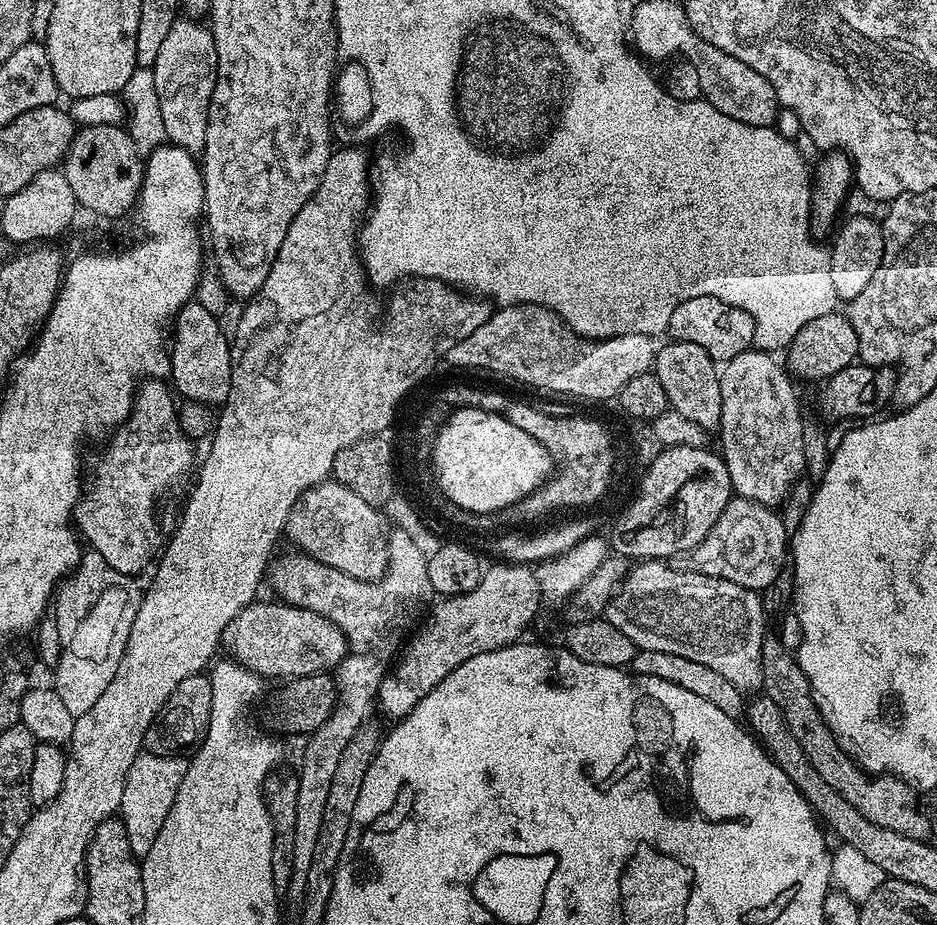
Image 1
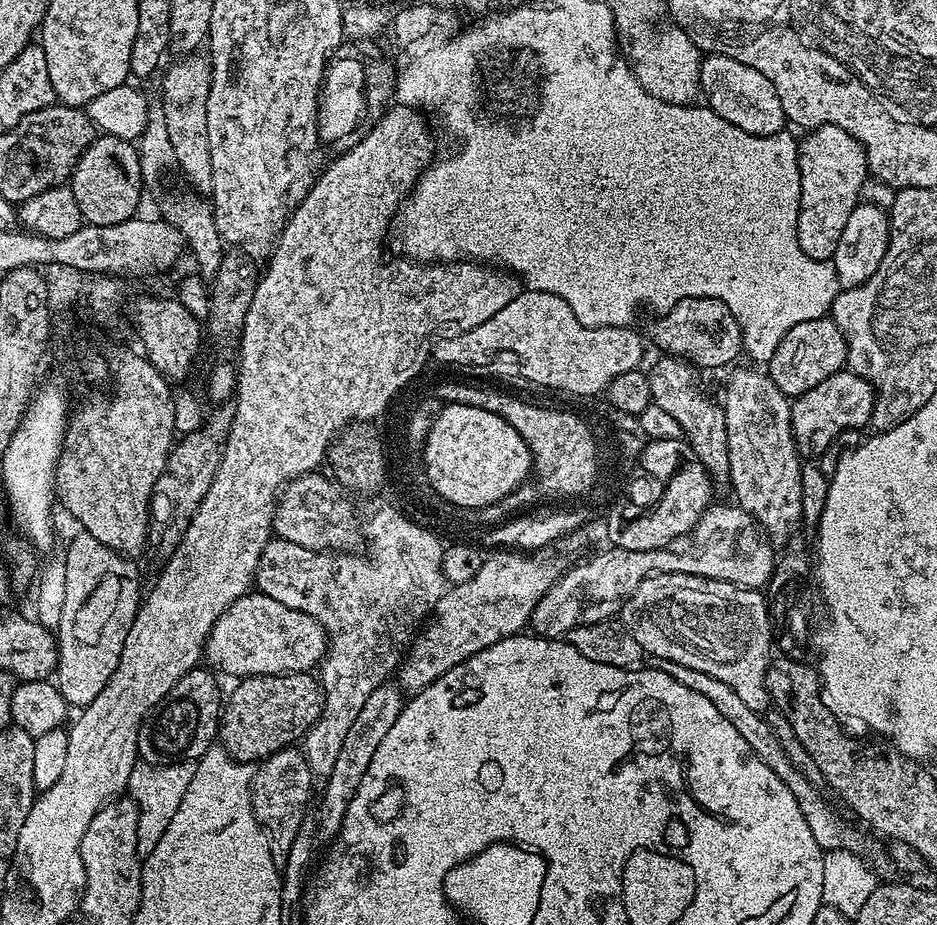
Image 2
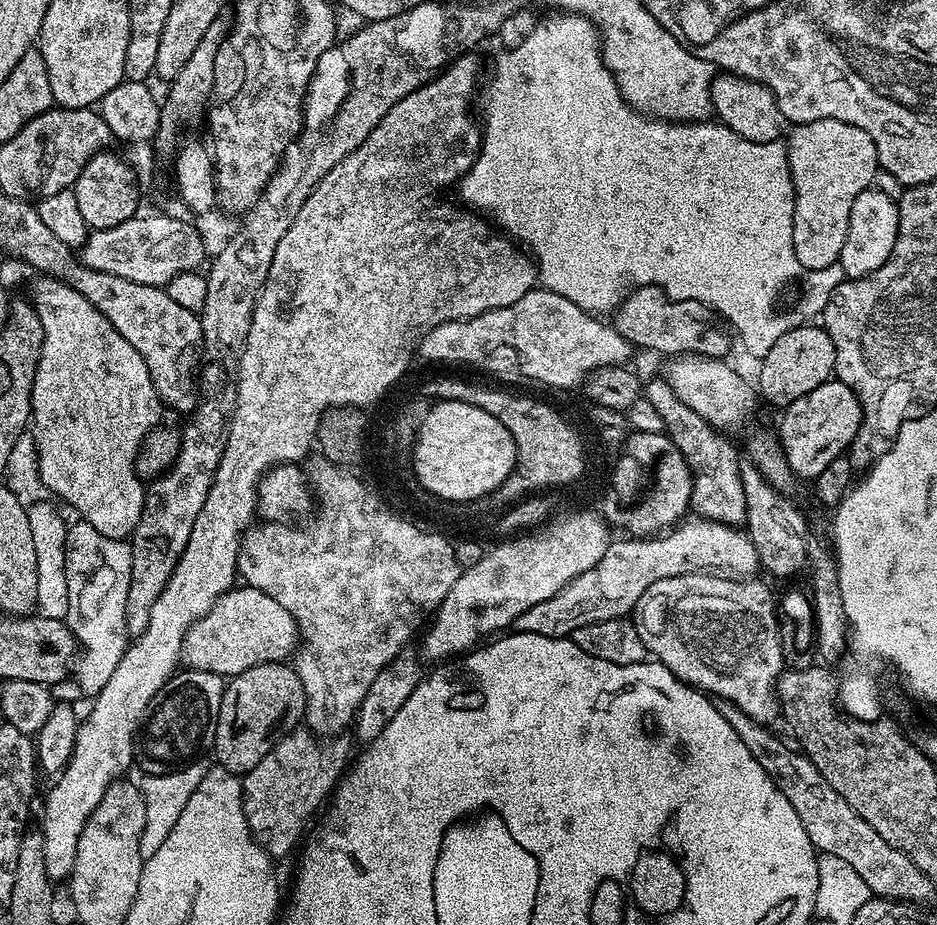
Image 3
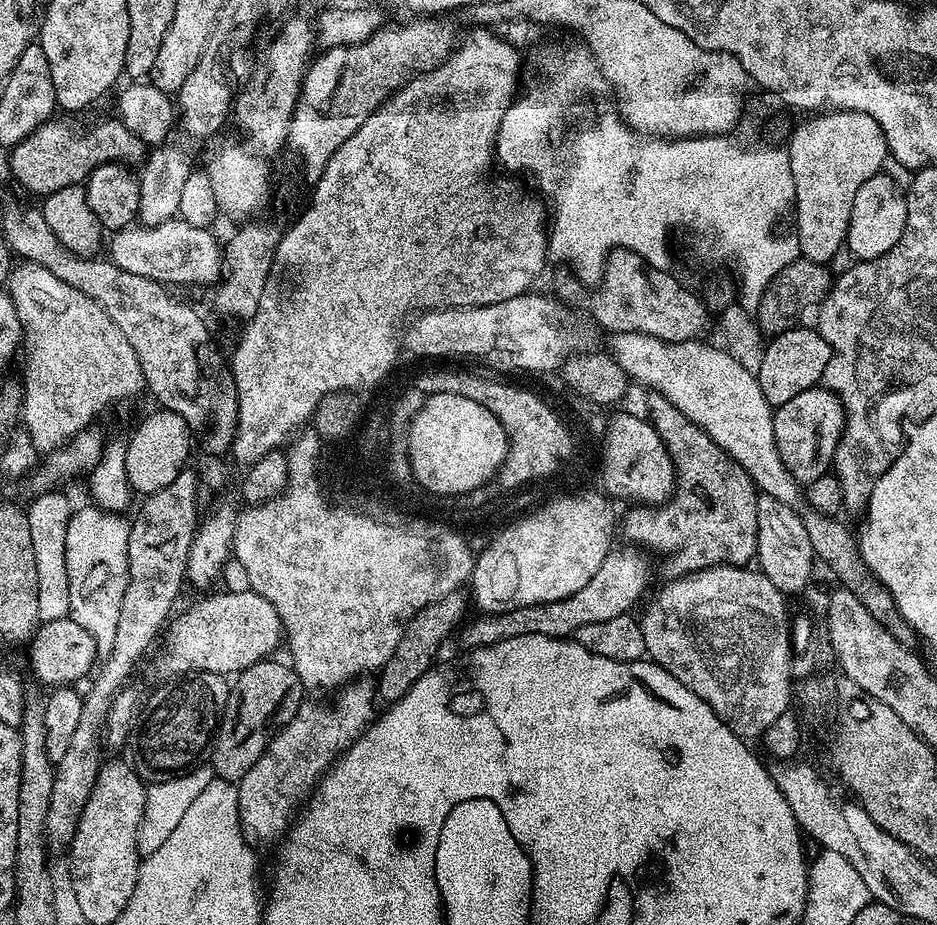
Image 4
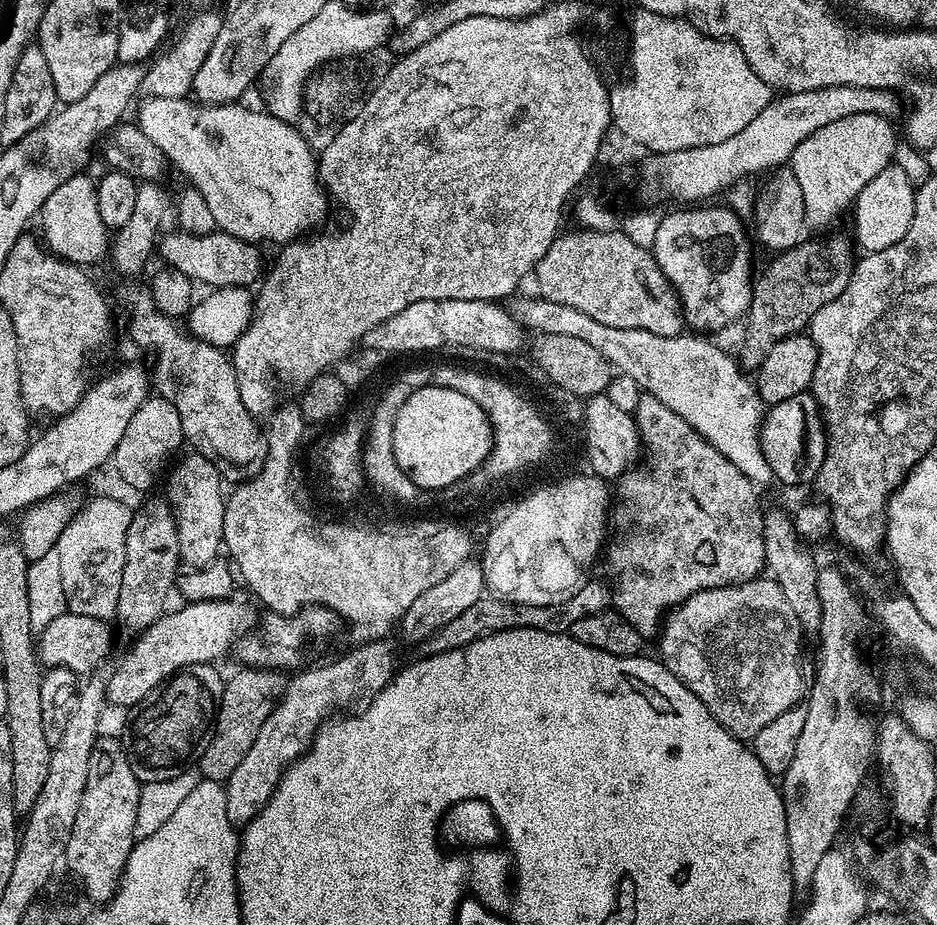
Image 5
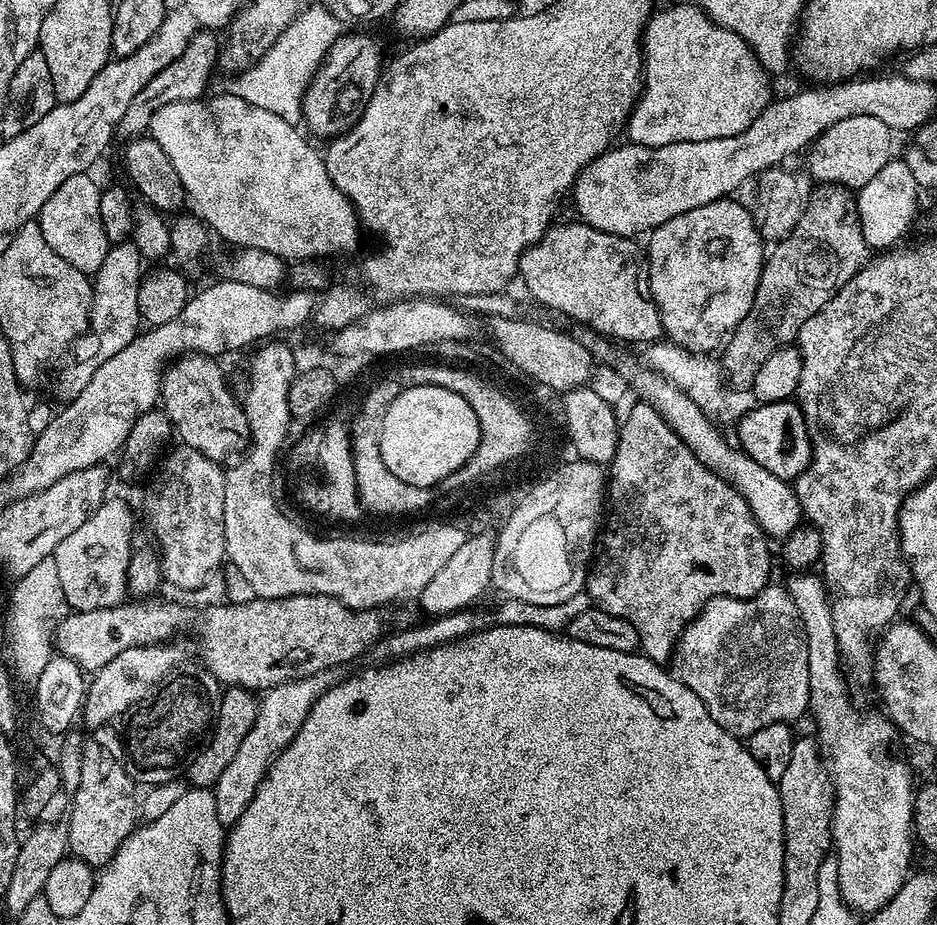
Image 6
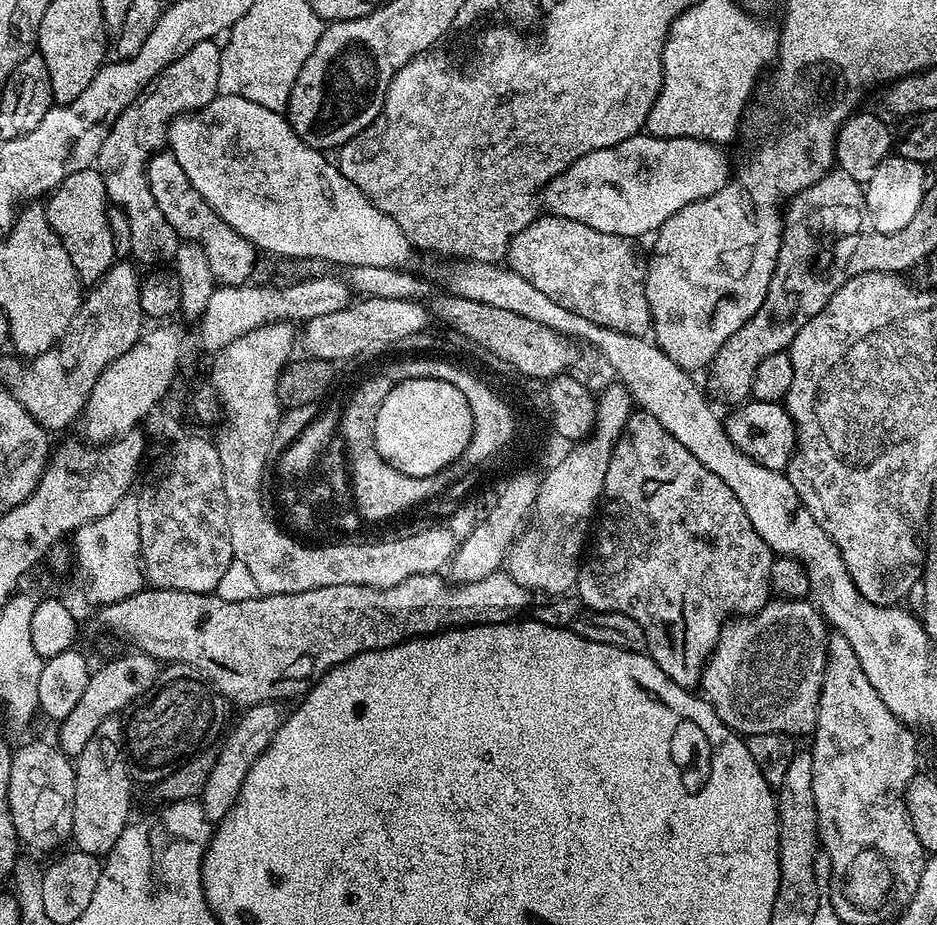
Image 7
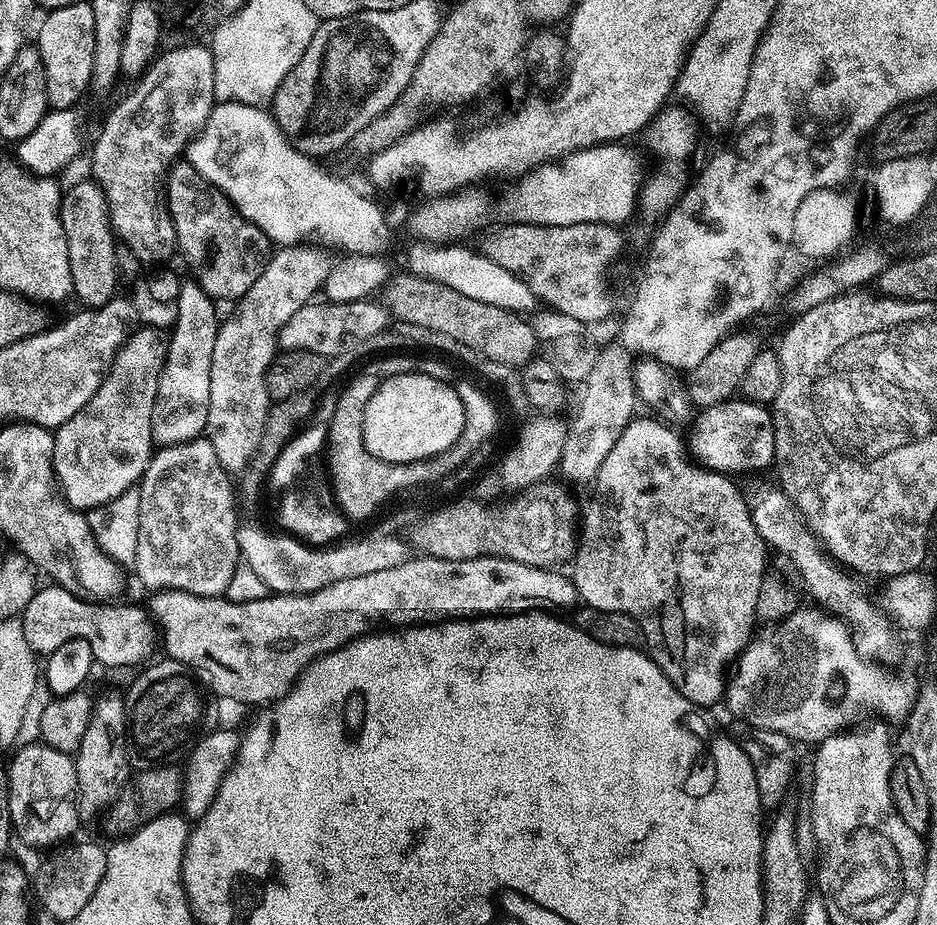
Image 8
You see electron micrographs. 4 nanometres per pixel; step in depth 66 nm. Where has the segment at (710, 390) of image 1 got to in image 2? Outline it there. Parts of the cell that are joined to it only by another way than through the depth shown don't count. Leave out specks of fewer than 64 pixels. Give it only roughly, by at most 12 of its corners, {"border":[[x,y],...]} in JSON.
{"border":[[664,354],[647,369],[652,402],[678,422],[713,485],[727,485],[723,407],[697,369]]}

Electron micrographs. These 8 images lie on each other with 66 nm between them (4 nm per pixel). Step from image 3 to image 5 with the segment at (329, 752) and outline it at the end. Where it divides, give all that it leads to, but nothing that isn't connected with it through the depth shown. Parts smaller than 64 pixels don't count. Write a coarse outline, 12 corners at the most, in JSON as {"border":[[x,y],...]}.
{"border":[[392,638],[289,679],[224,784],[246,825],[335,708],[398,668]]}

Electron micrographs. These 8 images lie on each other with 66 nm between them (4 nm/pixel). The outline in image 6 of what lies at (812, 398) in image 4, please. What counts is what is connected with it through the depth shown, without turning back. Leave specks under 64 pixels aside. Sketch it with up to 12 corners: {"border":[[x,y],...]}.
{"border":[[757,403],[736,428],[739,447],[795,481],[812,460],[799,403]]}

